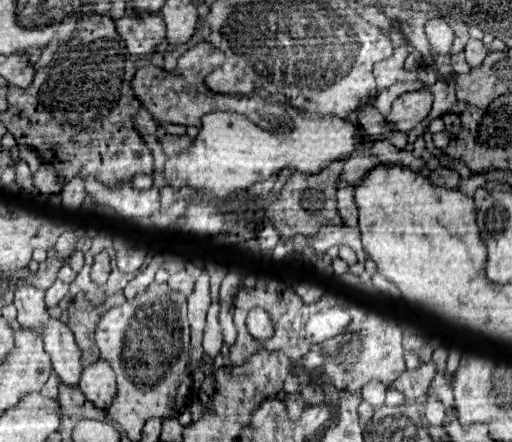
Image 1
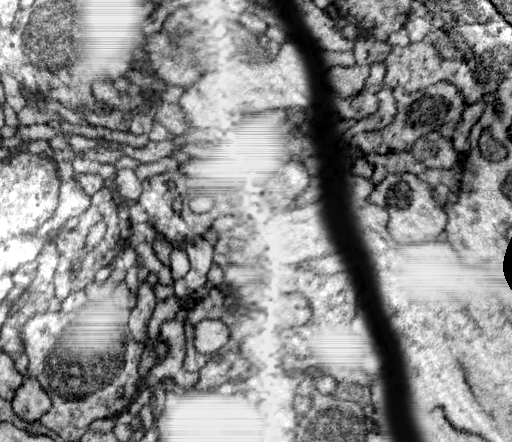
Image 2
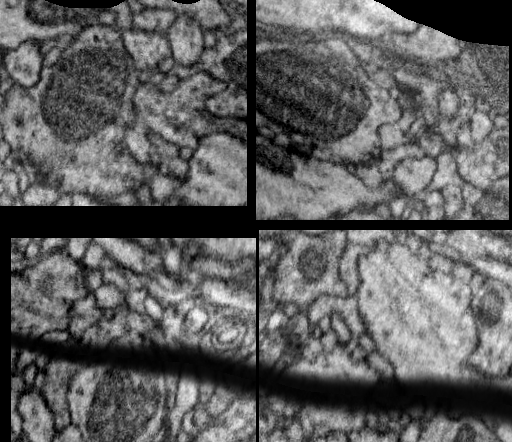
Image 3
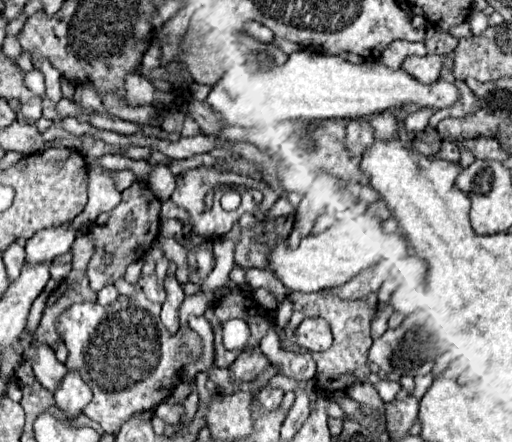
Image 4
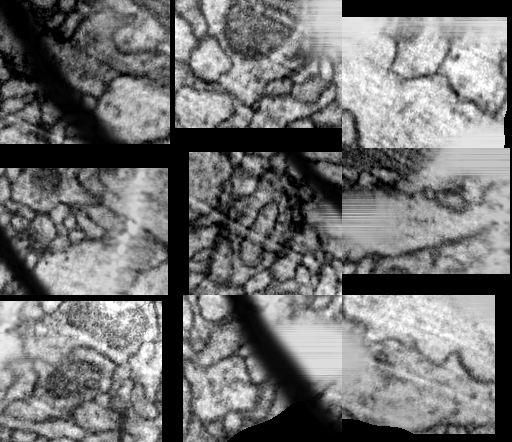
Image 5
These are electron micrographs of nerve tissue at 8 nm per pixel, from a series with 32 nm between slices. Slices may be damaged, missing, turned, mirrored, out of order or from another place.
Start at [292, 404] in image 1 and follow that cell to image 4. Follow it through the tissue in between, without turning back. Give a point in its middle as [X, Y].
[270, 399]

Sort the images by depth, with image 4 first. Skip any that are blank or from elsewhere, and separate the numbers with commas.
4, 2, 5, 3, 1

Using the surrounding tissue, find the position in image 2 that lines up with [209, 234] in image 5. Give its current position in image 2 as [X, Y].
[35, 248]

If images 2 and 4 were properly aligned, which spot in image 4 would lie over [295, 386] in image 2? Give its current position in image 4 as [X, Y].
[329, 408]

